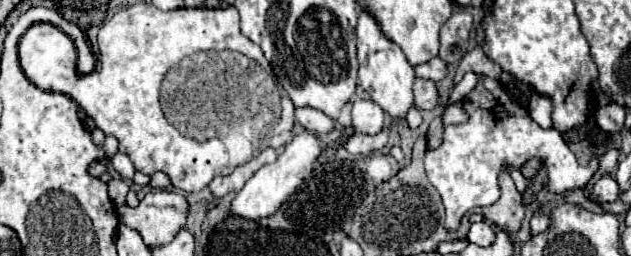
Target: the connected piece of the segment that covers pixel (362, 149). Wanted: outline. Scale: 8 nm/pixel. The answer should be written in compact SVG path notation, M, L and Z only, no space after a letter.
M386 129L382 133L378 133L378 135L374 135L374 137L368 137L368 135L362 135L362 133L354 133L346 141L346 149L352 155L370 155L372 151L382 149L386 145L386 141L388 141L388 131Z

